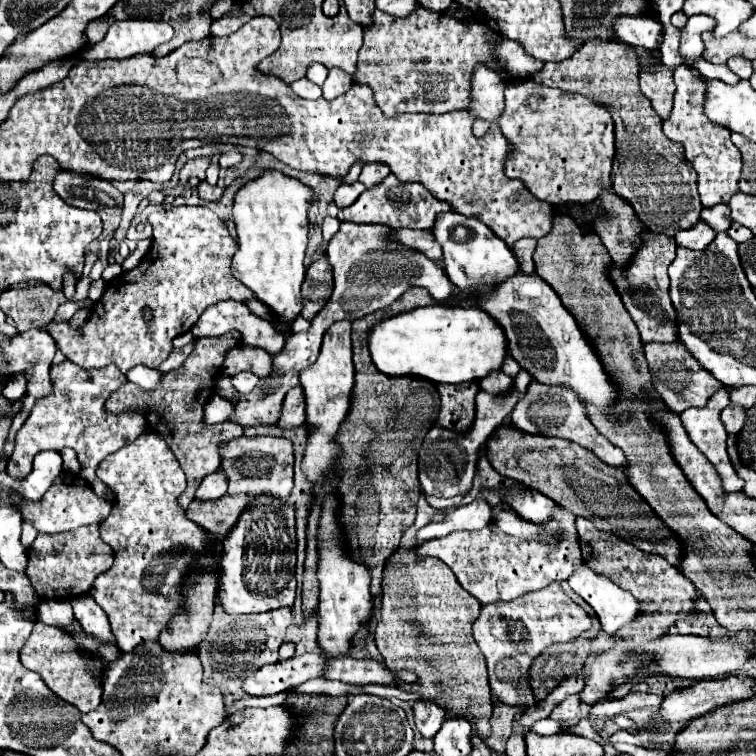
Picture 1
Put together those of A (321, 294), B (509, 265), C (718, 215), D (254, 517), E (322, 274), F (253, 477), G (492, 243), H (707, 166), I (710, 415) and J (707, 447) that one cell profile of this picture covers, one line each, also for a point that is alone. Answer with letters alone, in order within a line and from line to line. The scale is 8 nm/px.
A E
B G
C
D
F
H
I J

